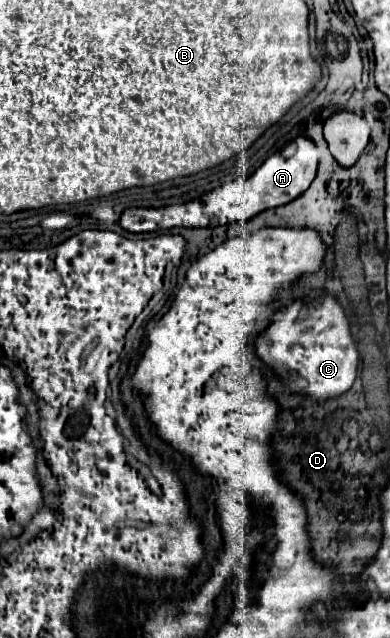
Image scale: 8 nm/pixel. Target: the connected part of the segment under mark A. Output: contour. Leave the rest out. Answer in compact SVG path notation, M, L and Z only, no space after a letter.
M297 137L295 155L283 157L281 153L275 153L247 179L225 183L205 193L201 199L193 199L181 205L169 205L169 207L159 207L159 209L155 207L125 209L119 223L125 231L133 231L133 233L171 229L171 227L217 227L217 225L227 225L227 223L243 223L265 209L281 207L297 199L301 193L305 193L311 181L315 179L317 161L319 161L319 147L307 137Z

